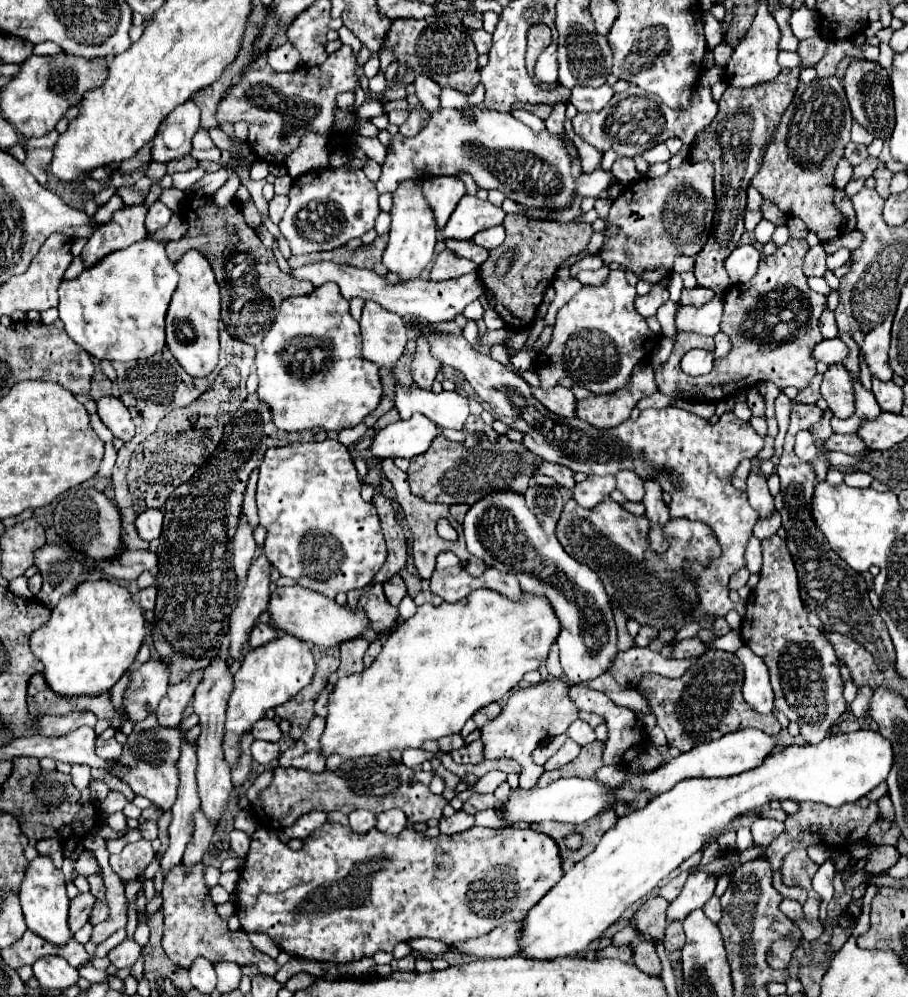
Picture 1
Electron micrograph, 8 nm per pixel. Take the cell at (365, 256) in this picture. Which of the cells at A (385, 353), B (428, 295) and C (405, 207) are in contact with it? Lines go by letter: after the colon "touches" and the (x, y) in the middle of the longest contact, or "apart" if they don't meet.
A: apart
B: touches (364, 268)
C: touches (382, 255)

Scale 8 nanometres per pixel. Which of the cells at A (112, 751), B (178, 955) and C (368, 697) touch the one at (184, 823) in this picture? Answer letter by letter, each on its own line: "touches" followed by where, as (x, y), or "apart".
A: apart
B: touches (172, 868)
C: apart

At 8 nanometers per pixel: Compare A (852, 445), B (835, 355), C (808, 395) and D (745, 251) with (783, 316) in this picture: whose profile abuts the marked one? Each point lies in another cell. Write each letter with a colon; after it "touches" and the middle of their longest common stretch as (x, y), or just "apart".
A: apart
B: touches (812, 351)
C: touches (809, 382)
D: touches (752, 277)

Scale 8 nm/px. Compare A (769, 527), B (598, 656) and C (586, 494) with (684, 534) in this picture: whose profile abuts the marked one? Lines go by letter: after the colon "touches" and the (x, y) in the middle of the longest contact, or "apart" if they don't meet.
A: apart
B: touches (586, 566)
C: touches (591, 506)

